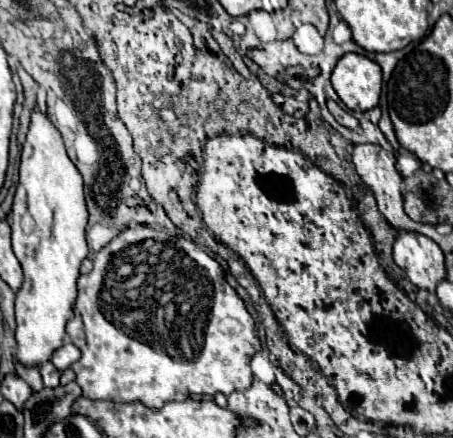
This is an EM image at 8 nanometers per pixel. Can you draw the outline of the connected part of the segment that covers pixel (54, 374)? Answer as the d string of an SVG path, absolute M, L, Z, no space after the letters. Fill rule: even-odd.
M46 362L46 364L40 368L40 376L42 376L46 388L56 388L58 382L60 382L60 372L54 368L52 362Z

